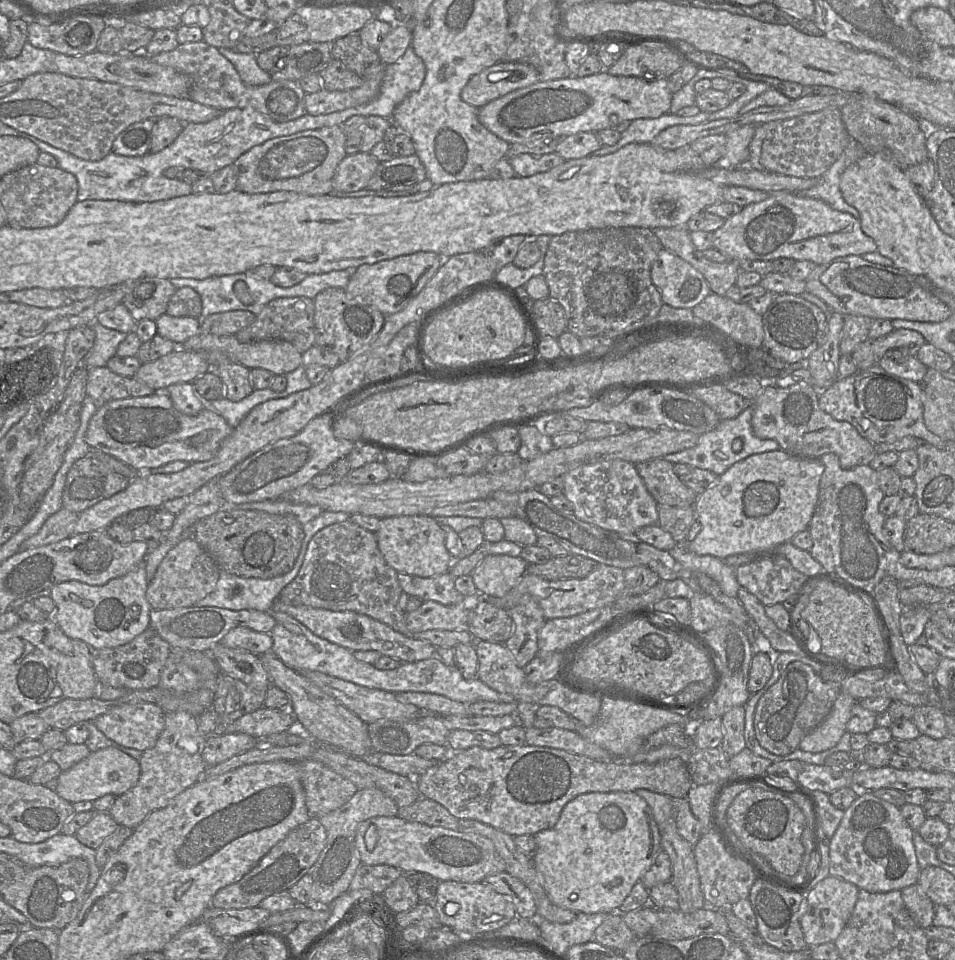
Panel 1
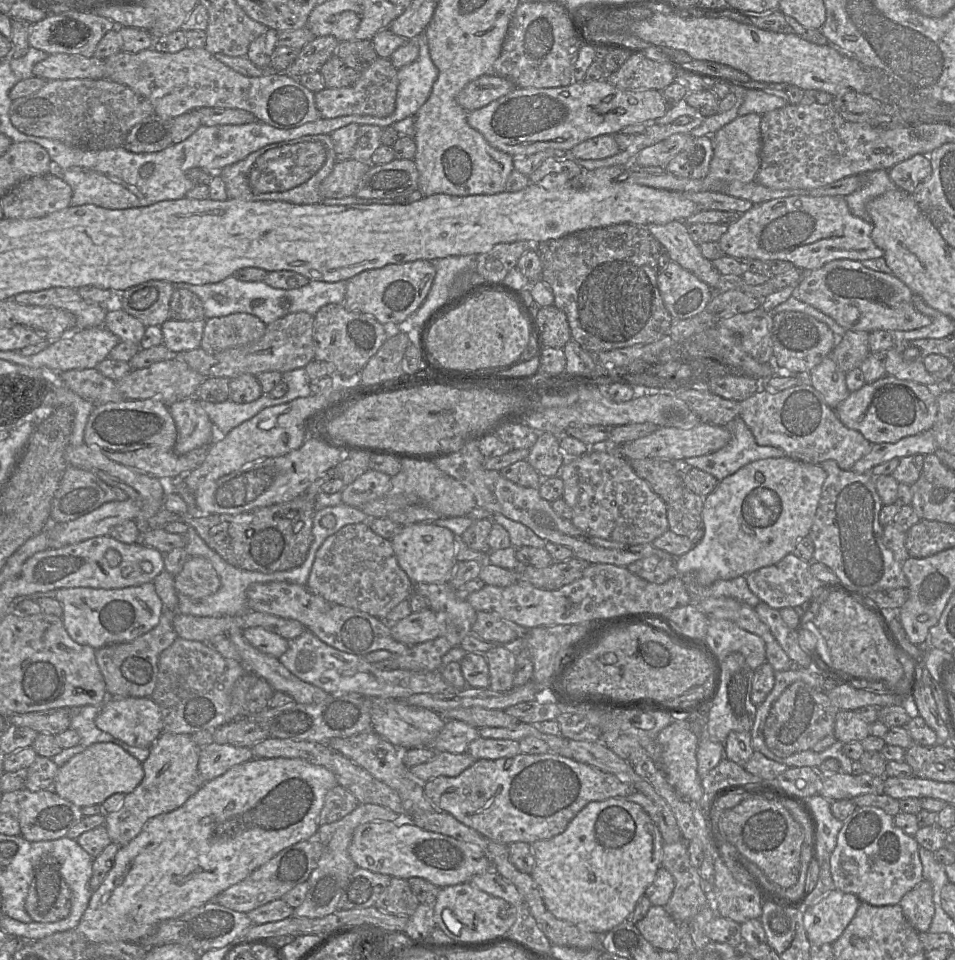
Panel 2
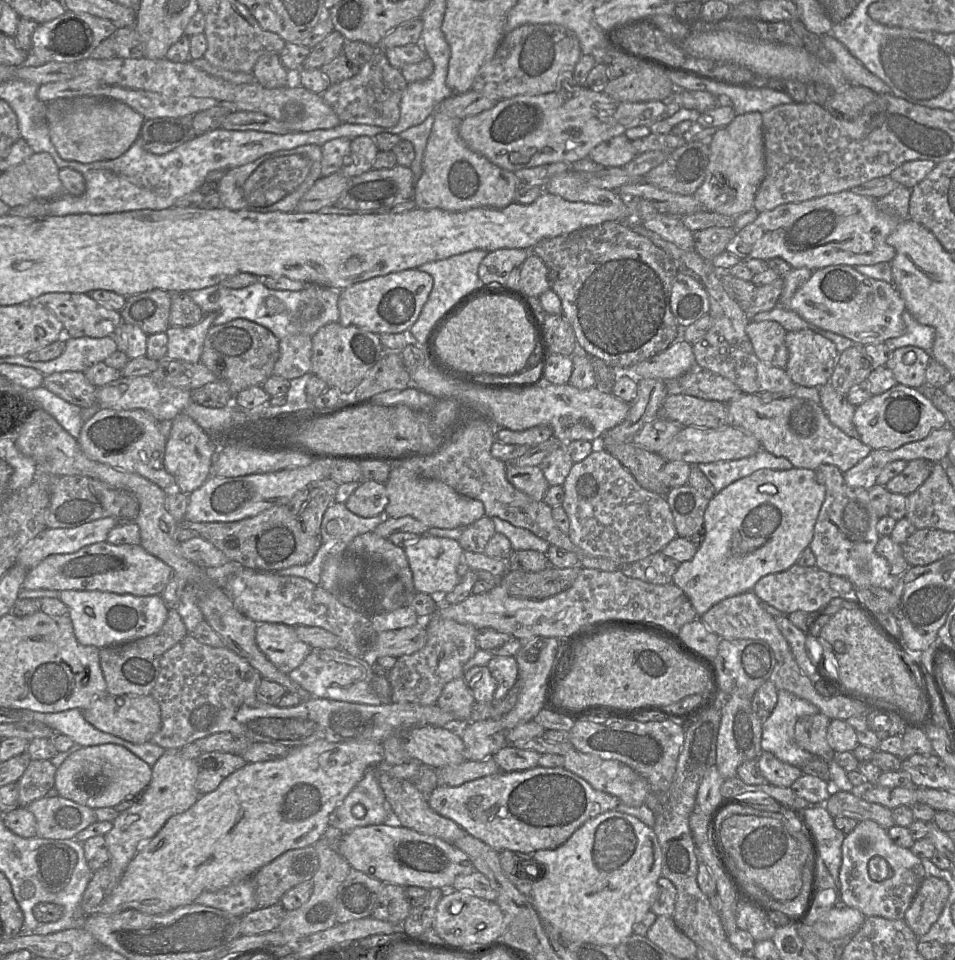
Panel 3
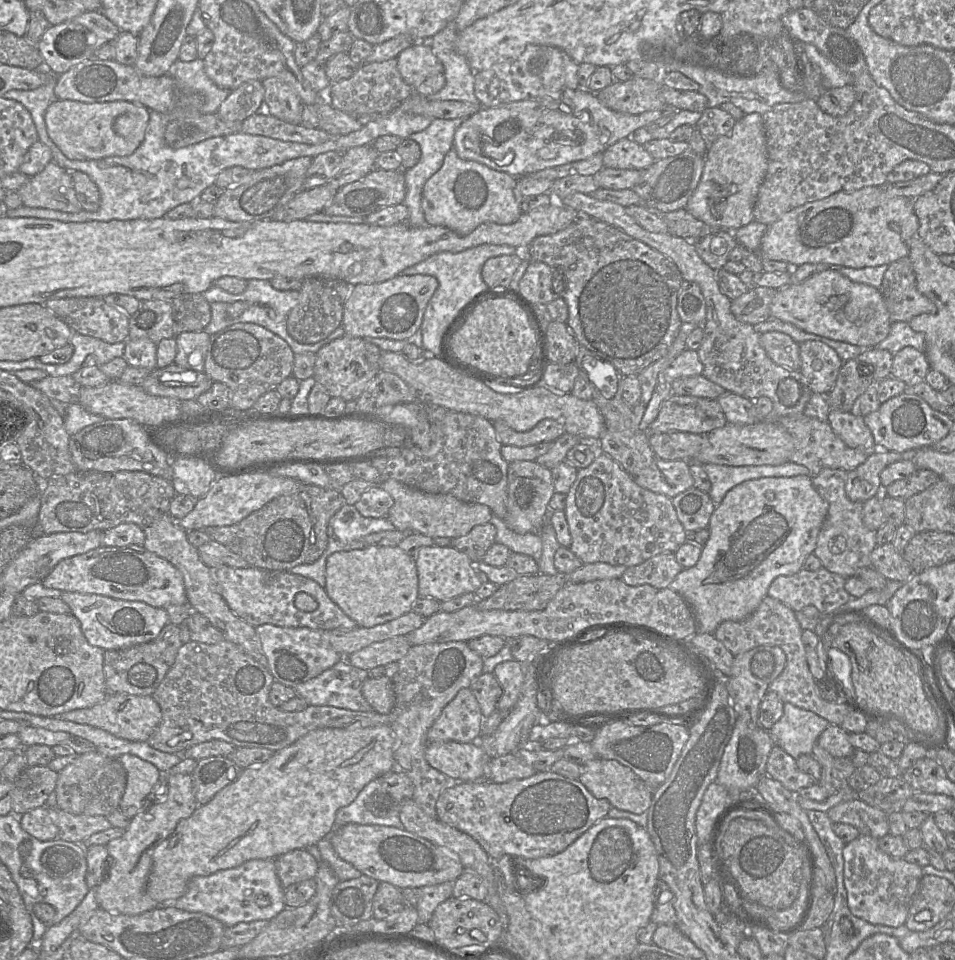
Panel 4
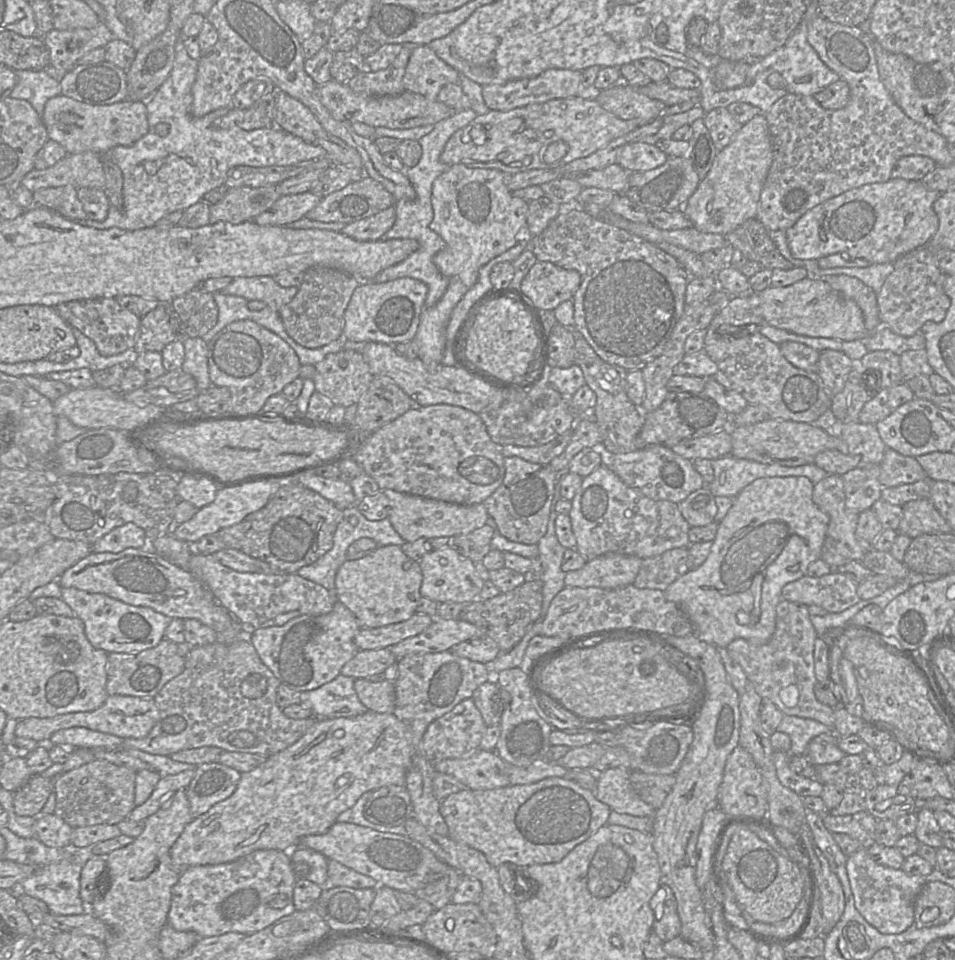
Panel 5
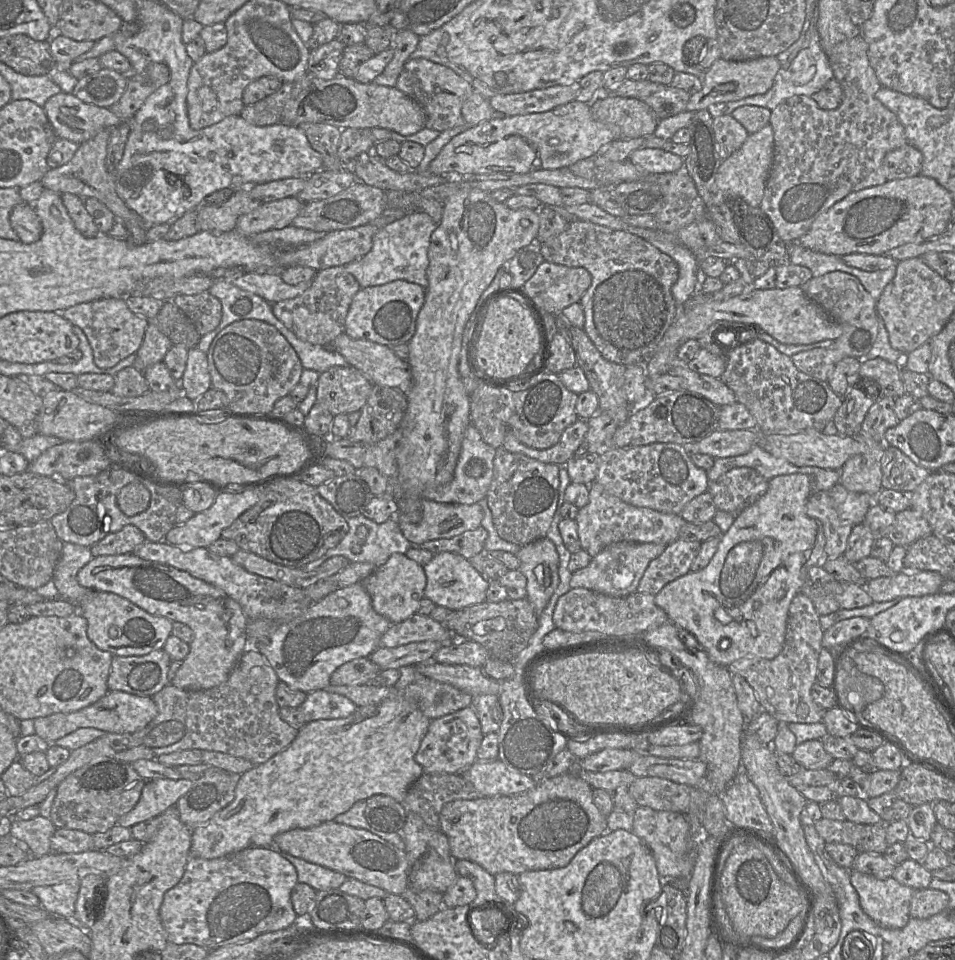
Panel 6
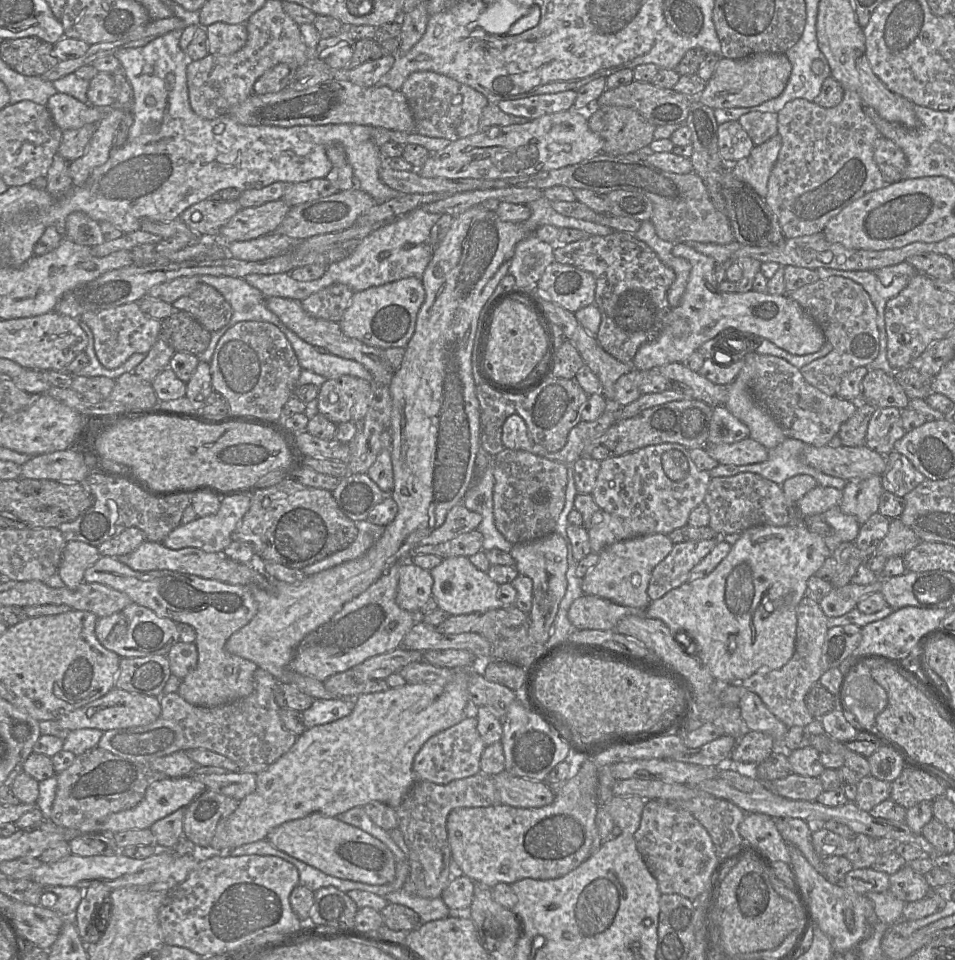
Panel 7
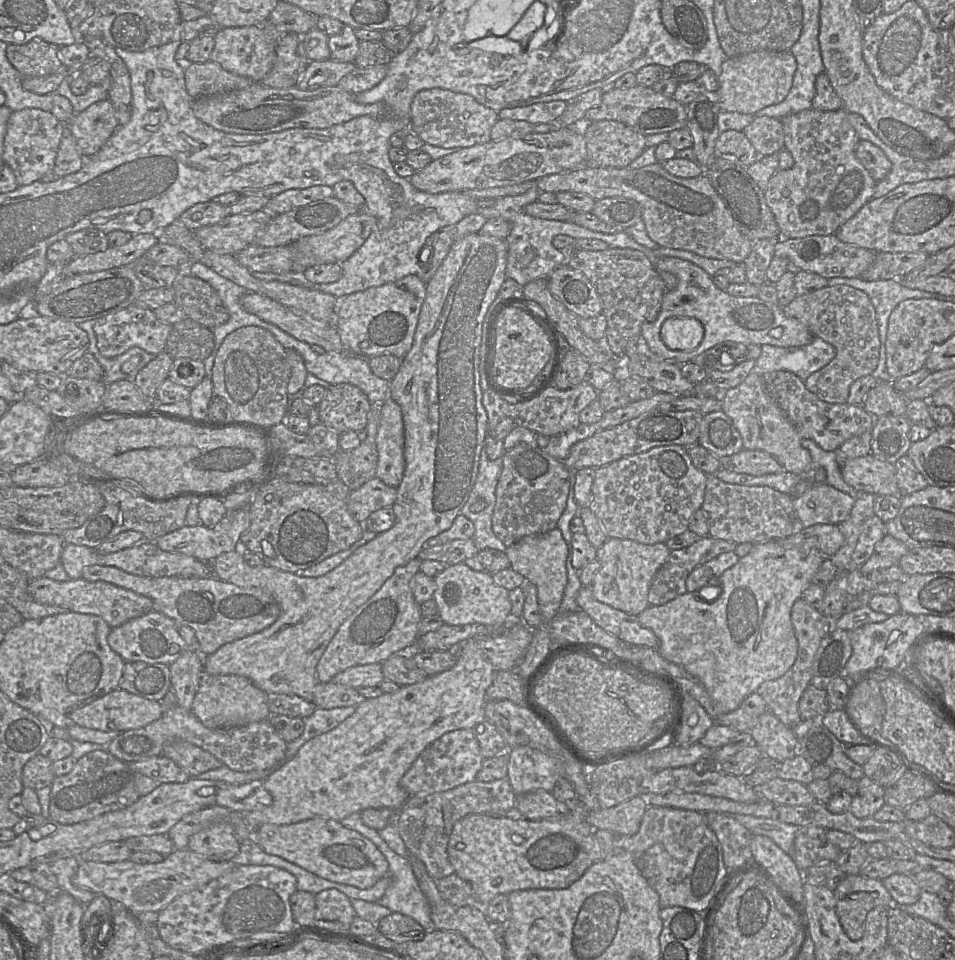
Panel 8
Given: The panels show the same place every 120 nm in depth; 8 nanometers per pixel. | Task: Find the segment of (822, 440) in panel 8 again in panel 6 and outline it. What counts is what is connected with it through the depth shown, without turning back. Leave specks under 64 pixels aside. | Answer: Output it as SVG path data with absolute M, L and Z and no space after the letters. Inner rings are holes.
M759 338L727 350L726 369L720 380L734 392L737 402L743 404L754 416L757 422L756 431L760 435L792 435L811 429L822 432L825 426L833 421L842 405L842 397L832 391L826 381L801 372L789 356Z

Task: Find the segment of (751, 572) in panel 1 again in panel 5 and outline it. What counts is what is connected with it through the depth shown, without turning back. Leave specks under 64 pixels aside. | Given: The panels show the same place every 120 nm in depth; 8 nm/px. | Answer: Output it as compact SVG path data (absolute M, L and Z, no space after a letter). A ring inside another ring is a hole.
M837 571L821 577L806 574L798 580L787 583L781 595L784 600L806 606L817 605L828 613L839 613L861 600L857 595L858 584Z

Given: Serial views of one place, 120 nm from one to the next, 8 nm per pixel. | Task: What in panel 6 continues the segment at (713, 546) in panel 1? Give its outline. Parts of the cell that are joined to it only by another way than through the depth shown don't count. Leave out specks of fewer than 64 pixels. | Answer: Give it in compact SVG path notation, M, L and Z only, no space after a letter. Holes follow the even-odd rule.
M788 474L776 476L769 480L767 491L754 503L743 509L735 516L731 527L720 537L720 542L716 553L709 564L697 572L687 574L666 584L658 594L655 595L655 603L663 609L669 617L670 622L680 629L688 631L700 644L709 659L721 666L728 667L734 661L745 657L760 657L773 659L782 651L785 643L787 619L790 604L793 598L801 592L801 589L808 583L808 570L812 566L819 565L825 558L825 536L822 523L811 518L806 513L806 504L811 495L811 481L806 474Z

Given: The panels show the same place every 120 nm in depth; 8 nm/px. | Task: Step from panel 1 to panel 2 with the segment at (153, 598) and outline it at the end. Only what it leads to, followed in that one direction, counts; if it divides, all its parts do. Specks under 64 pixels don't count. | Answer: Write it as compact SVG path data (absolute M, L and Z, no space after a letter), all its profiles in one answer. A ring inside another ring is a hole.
M190 557L179 574L174 576L176 590L190 599L206 598L221 586L219 575L211 562L203 557Z

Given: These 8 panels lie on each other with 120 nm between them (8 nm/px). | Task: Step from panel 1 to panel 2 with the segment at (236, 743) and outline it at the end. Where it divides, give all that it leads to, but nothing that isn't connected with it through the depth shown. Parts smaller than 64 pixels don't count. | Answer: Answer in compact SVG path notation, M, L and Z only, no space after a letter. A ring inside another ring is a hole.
M212 742L201 747L198 771L205 782L224 774L231 767L253 759L250 747Z

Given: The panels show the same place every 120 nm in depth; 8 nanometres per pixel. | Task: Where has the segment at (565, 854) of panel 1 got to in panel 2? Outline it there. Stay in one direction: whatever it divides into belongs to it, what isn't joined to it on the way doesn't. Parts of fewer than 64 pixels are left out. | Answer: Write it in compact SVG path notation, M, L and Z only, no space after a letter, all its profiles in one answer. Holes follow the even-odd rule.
M614 797L588 803L568 824L564 832L531 845L535 865L531 873L547 909L558 919L605 934L624 922L639 899L653 883L662 866L664 841L647 812L627 798Z

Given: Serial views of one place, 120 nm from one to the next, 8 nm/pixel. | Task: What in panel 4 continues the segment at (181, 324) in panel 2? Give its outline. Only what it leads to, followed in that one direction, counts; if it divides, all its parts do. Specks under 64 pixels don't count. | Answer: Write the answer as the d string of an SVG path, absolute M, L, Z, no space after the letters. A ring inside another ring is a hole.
M204 330L182 332L175 336L177 353L174 363L197 372L204 372L210 335Z

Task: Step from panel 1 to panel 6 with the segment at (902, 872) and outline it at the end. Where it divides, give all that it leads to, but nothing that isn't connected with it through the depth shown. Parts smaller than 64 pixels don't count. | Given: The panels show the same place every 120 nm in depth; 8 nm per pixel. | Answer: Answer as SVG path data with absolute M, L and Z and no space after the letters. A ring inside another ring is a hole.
M850 870L850 881L859 896L862 910L878 925L887 929L900 929L910 920L910 904L915 890L900 884L893 877L885 880Z

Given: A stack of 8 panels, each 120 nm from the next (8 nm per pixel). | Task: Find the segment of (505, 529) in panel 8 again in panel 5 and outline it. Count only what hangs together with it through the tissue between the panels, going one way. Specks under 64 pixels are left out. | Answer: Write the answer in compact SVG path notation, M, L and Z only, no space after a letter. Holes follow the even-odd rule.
M504 457L505 475L502 484L483 505L498 527L500 534L510 541L537 544L548 527L550 507L555 491L556 472L549 464L537 464L519 457Z

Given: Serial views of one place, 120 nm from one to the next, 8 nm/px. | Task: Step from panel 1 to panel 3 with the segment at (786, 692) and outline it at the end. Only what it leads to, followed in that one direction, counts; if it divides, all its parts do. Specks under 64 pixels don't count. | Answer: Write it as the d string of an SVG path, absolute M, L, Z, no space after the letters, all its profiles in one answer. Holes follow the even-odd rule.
M819 712L800 718L795 725L795 742L814 756L821 757L827 763L834 759L835 751L827 740L827 731L831 719Z

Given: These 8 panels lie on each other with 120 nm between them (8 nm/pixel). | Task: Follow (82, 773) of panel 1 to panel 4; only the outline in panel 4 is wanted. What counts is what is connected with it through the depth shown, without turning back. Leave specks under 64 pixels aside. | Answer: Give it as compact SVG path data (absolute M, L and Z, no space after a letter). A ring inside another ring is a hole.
M123 754L118 761L127 774L124 794L121 798L119 809L139 805L153 790L163 775L153 764L136 755Z

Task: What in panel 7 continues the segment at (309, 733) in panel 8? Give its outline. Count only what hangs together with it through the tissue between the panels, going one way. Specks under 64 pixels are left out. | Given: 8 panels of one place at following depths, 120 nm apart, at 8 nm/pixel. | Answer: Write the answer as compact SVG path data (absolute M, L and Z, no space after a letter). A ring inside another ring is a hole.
M314 699L312 705L302 711L306 729L327 724L349 715L355 707L354 699Z

